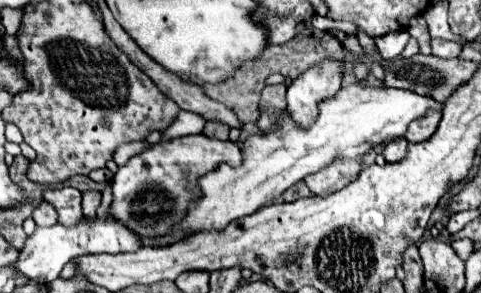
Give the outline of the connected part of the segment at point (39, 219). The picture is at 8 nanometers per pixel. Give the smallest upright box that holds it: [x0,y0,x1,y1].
[32,201,58,225]

